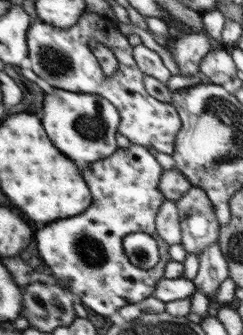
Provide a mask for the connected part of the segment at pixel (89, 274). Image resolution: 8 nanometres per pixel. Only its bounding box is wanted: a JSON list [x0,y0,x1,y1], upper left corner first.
[33,142,170,319]

